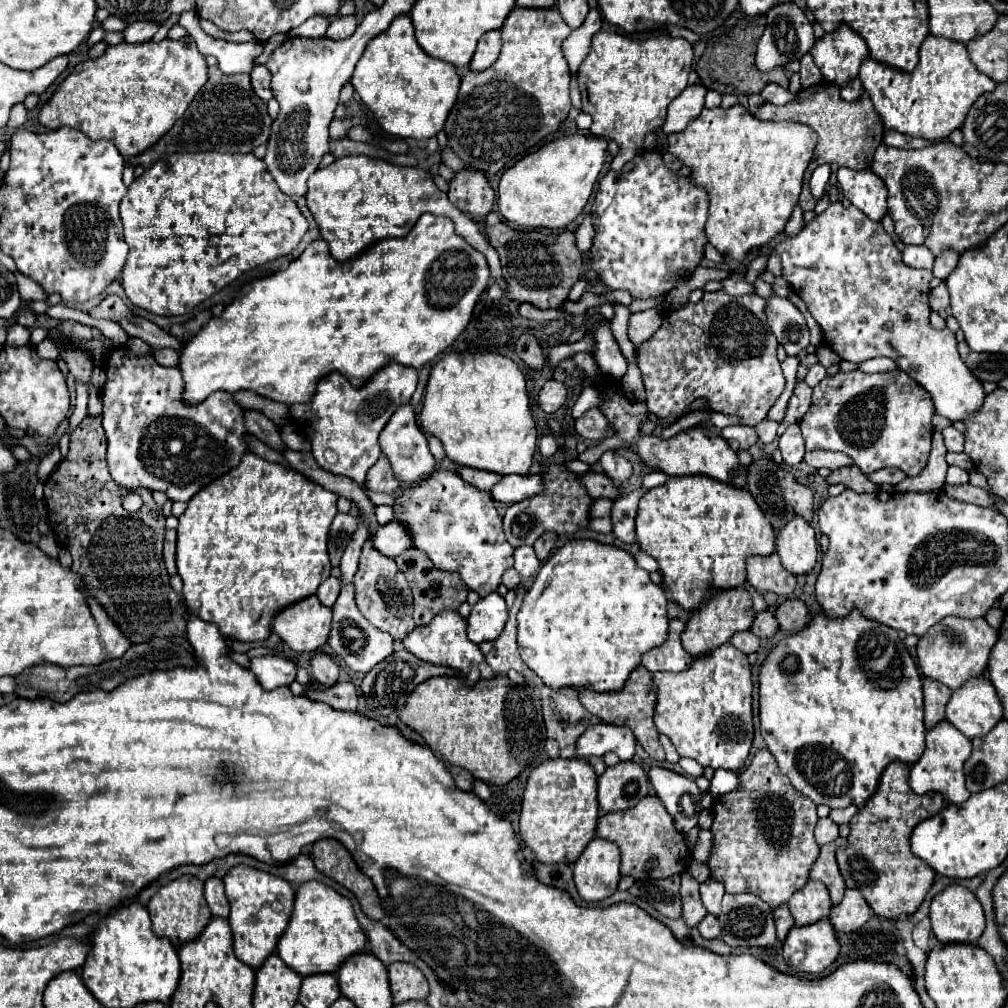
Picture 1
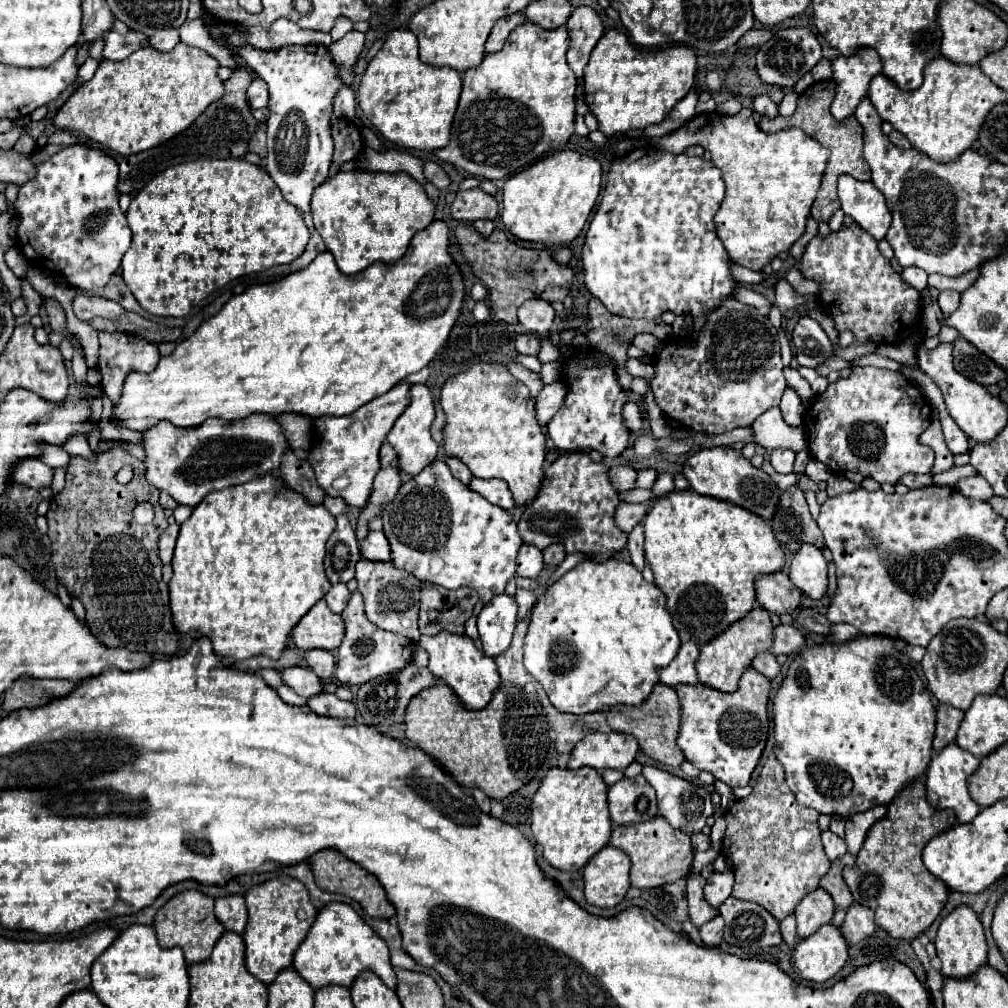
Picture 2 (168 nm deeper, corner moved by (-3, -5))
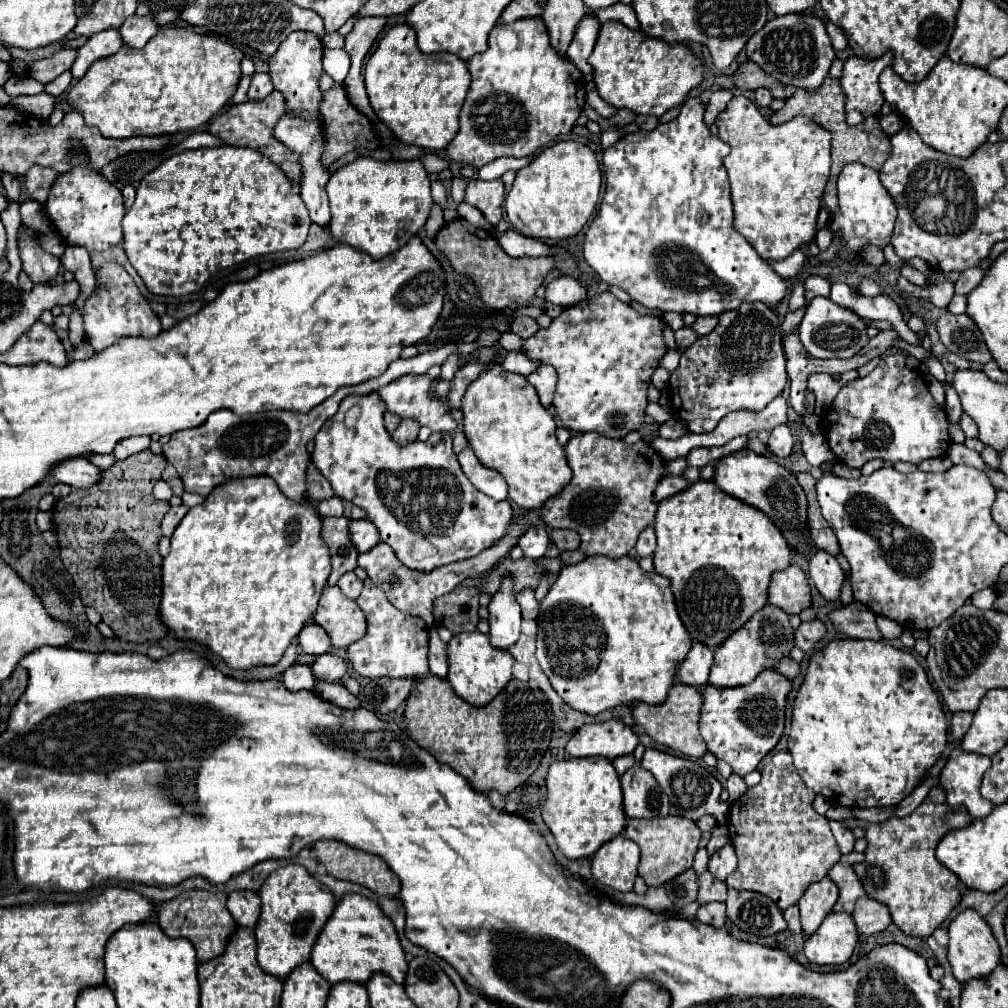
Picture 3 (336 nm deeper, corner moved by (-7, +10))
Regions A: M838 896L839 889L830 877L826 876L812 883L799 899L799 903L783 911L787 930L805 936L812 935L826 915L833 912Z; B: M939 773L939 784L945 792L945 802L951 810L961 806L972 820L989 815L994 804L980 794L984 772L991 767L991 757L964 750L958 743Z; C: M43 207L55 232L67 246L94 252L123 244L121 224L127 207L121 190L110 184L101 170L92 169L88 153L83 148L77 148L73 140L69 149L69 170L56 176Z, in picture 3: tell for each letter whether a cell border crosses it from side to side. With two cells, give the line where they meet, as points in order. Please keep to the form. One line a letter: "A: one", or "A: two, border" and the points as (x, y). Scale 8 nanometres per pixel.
A: two, border (797, 904), (800, 919), (803, 933)
B: one
C: one

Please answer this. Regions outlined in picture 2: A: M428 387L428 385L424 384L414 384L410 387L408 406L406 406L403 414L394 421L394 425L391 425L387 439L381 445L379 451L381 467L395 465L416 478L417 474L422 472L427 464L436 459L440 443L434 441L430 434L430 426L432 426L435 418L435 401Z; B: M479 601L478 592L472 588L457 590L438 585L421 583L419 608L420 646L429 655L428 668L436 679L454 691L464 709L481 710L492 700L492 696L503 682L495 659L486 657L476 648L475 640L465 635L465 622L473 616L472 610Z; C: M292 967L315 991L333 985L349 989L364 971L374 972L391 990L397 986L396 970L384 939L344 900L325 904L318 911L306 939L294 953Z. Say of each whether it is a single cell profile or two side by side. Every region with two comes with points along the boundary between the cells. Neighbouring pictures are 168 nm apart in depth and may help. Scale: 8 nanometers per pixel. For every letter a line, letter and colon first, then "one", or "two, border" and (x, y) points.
A: two, border (385, 440), (395, 452), (398, 465)
B: two, border (421, 635), (435, 635), (442, 630), (464, 635)
C: one

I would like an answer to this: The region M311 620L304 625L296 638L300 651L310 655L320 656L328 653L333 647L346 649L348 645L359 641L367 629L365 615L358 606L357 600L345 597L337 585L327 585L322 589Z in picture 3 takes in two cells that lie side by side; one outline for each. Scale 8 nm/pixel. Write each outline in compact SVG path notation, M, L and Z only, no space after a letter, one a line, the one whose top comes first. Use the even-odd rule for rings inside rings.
M337 585L322 589L311 620L328 633L334 648L346 649L366 633L365 615L357 600L348 599Z
M313 621L305 624L304 628L300 630L296 643L298 643L300 651L317 656L328 653L333 648L328 633Z

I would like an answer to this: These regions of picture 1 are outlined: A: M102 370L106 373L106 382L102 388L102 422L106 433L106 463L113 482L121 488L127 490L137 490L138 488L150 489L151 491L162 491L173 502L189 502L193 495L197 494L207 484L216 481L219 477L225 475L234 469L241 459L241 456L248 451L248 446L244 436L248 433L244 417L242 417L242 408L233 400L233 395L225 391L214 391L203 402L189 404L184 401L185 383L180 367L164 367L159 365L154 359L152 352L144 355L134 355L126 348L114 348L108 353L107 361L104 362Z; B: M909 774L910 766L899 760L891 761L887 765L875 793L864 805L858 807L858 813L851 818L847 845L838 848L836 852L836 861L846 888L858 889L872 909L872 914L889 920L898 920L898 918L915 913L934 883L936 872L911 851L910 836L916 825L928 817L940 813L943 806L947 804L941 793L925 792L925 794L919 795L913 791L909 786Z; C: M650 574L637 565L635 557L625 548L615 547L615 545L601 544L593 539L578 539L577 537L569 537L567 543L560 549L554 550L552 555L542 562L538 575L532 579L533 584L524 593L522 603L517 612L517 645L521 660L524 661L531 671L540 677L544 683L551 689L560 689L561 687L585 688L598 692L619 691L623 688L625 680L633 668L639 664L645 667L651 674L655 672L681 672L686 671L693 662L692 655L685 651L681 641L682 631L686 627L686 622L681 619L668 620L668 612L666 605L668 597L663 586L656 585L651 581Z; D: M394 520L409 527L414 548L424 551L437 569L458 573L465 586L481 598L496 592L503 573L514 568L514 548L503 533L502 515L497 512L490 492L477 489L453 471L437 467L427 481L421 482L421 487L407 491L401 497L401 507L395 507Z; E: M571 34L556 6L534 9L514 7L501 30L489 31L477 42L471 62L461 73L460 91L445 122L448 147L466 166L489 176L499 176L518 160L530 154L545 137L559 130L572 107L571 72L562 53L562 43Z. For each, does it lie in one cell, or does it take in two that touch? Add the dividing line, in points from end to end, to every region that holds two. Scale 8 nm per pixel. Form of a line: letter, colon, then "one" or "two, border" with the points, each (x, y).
A: one
B: one
C: two, border (668, 620), (666, 638), (660, 645), (653, 646), (647, 650), (640, 657), (640, 663)
D: one
E: two, border (501, 30), (501, 47), (498, 57), (483, 70), (465, 69)

